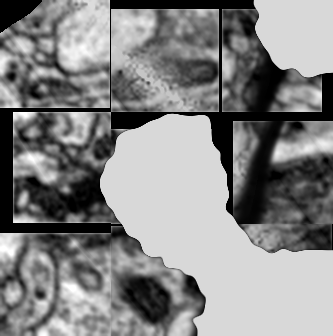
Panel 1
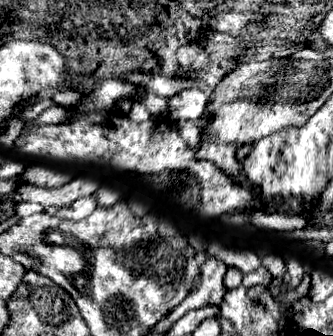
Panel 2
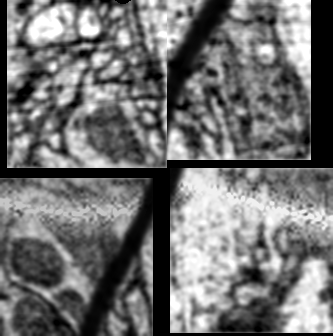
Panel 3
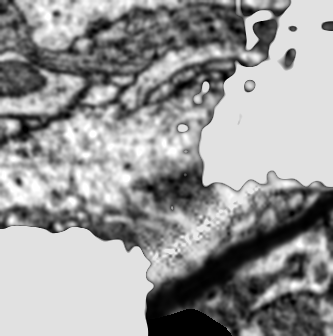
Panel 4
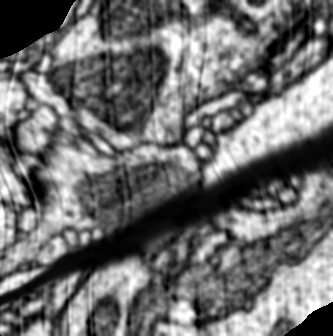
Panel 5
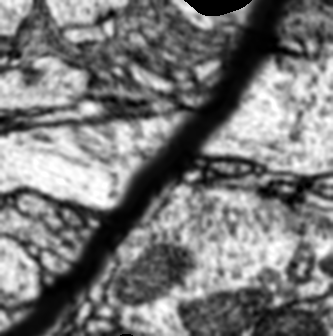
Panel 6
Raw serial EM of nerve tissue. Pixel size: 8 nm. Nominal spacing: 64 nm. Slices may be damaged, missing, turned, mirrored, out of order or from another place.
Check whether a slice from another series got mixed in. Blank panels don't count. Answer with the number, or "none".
1

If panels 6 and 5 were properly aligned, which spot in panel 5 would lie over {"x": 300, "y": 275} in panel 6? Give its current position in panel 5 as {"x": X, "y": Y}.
{"x": 225, "y": 6}

